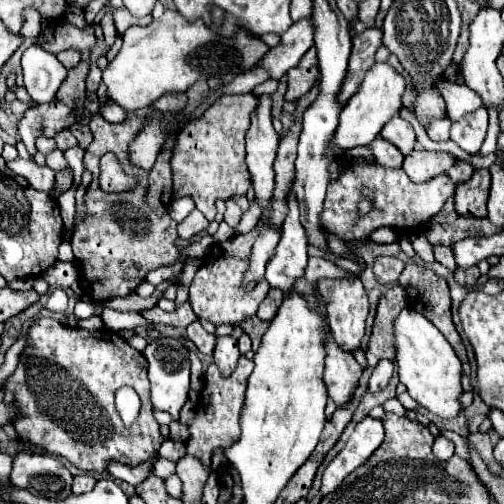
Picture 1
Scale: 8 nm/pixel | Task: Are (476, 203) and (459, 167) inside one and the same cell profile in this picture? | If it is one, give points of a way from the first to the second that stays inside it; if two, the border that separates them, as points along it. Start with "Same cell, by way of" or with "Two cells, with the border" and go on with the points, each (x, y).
Two cells, with the border (457, 185), (460, 182), (465, 182), (467, 179), (470, 179), (475, 170)

